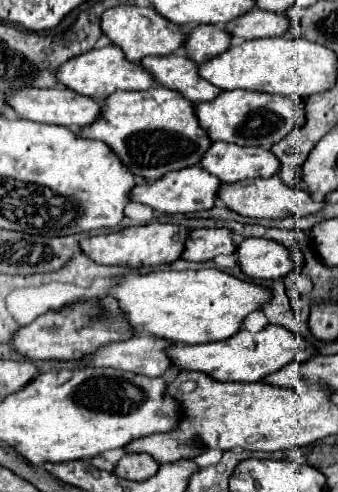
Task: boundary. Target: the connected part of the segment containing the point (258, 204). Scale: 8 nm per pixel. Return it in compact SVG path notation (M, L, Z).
M278 175L268 179L246 179L234 185L224 185L218 189L218 199L224 201L224 205L244 217L256 217L256 219L284 219L286 215L312 215L322 209L322 201L312 201L312 197L298 189L288 187L280 181Z

